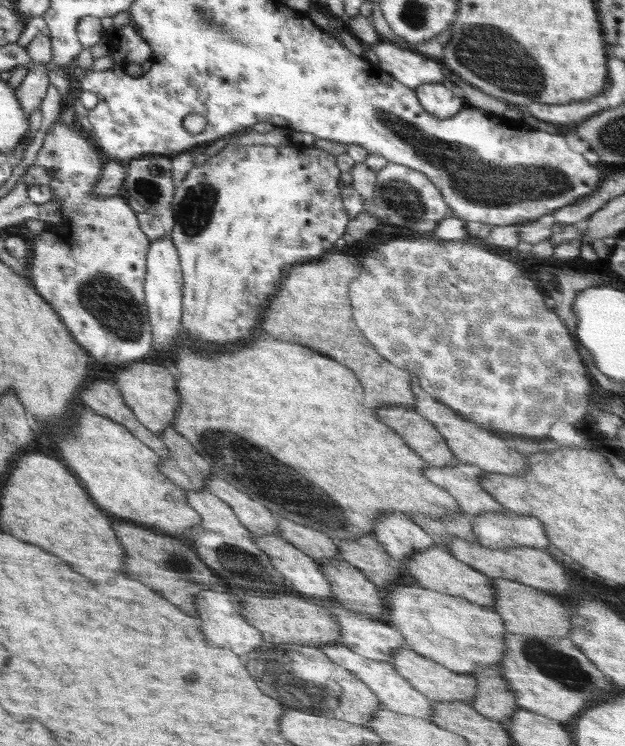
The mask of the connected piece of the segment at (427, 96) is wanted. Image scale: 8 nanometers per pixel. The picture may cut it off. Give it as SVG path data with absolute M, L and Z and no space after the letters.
M442 82L422 84L416 88L417 98L428 114L436 118L450 118L466 107L463 98L454 95L452 89Z

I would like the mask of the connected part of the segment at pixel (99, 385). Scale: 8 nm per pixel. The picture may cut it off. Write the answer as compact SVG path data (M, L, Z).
M100 379L83 387L77 402L94 410L99 416L114 420L127 428L140 442L151 448L159 456L168 456L164 441L136 419L132 409L124 403L122 393L113 381Z

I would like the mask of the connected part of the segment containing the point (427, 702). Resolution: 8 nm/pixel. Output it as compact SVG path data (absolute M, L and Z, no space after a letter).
M340 642L338 644L328 644L328 646L320 646L318 650L322 650L328 658L332 659L332 662L349 670L354 676L357 676L362 682L366 683L386 709L398 714L424 718L424 720L430 720L434 716L433 701L420 693L419 690L416 690L394 669L391 663L372 660L372 658L356 654Z

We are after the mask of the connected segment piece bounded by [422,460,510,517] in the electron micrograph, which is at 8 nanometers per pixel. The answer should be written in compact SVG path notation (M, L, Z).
M458 460L452 466L427 465L422 473L436 486L448 491L468 516L476 514L506 514L510 510L499 504L488 491L482 489L480 478L486 474L479 466Z

